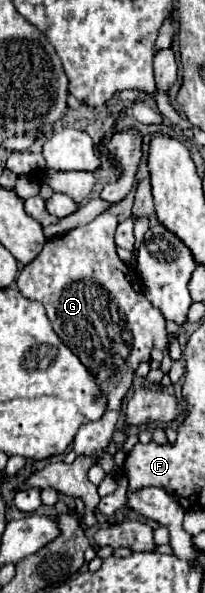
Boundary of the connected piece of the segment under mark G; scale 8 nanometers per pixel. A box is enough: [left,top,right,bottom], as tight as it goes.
[16,213,182,479]

